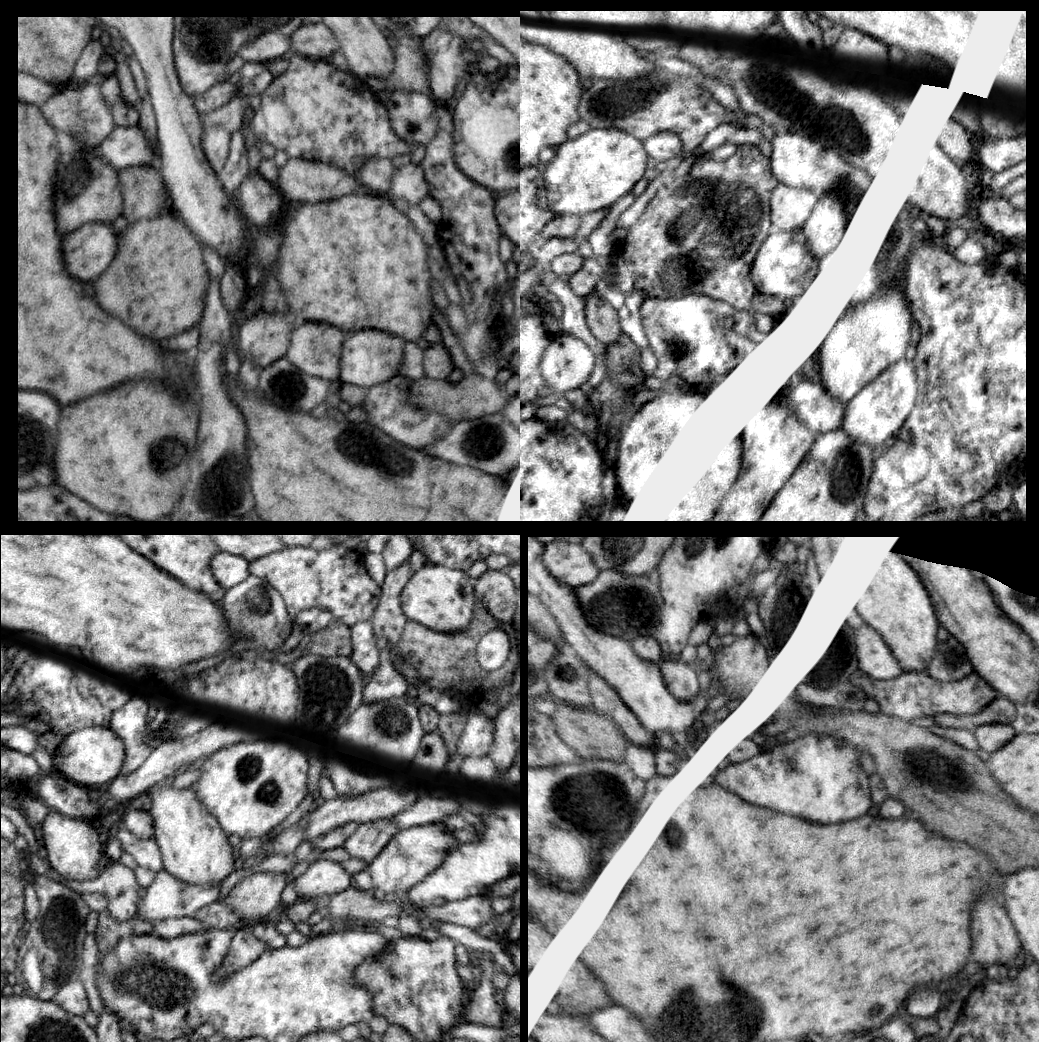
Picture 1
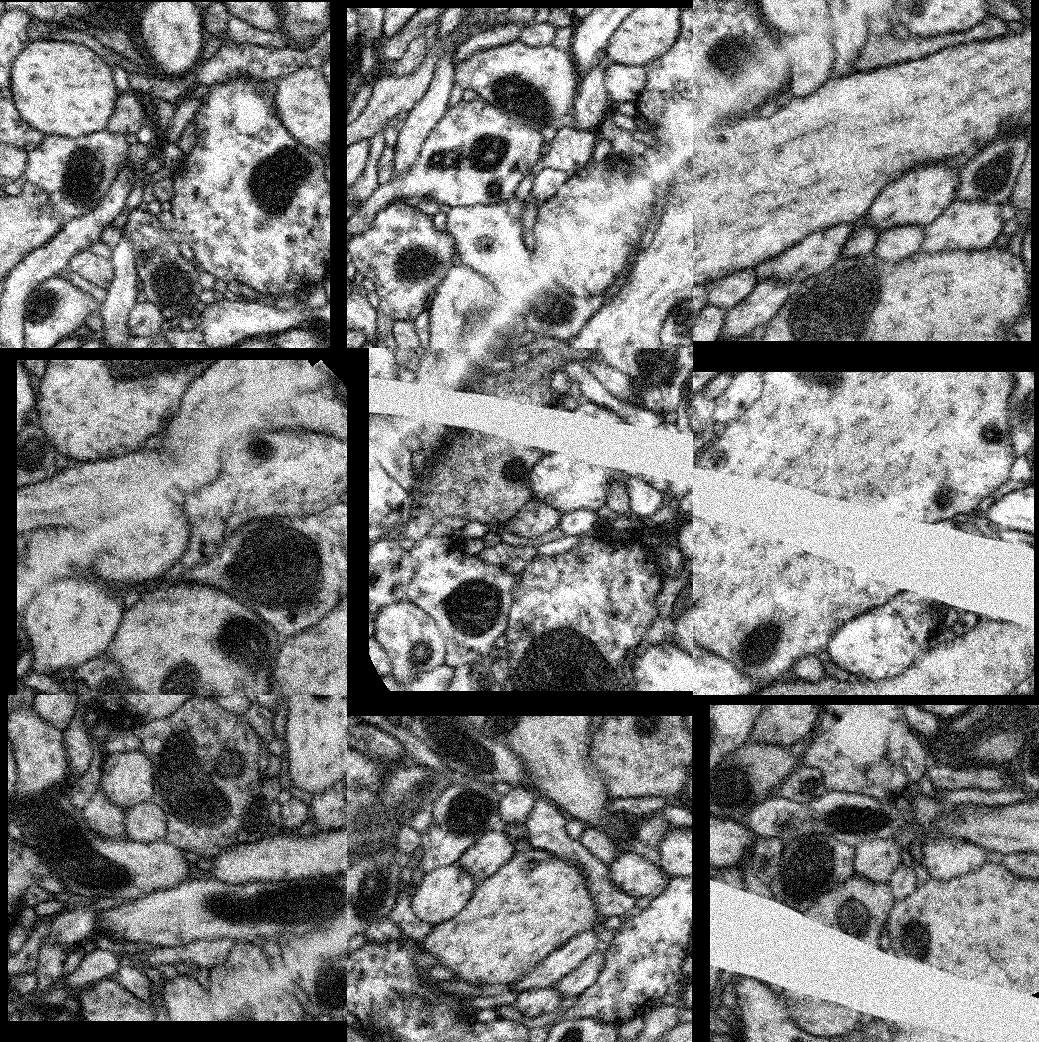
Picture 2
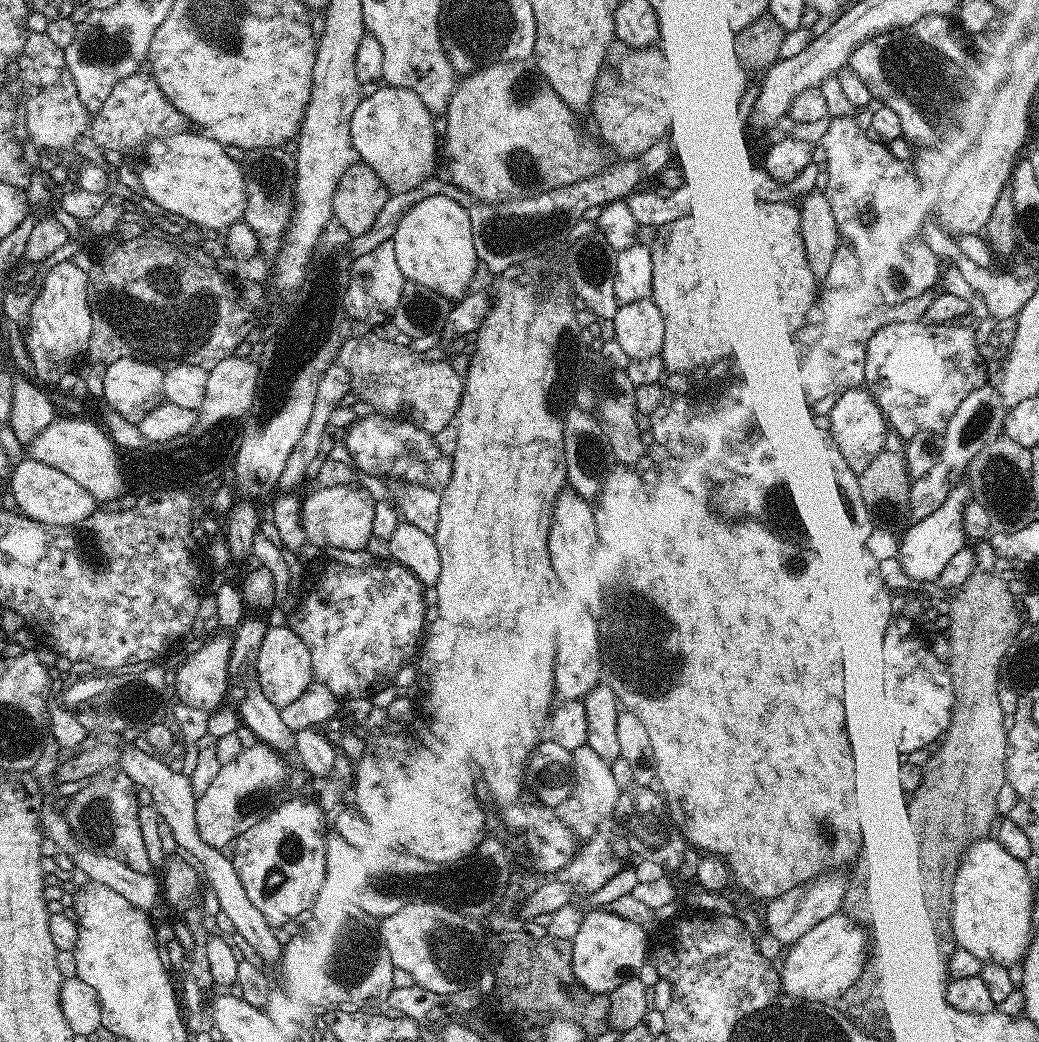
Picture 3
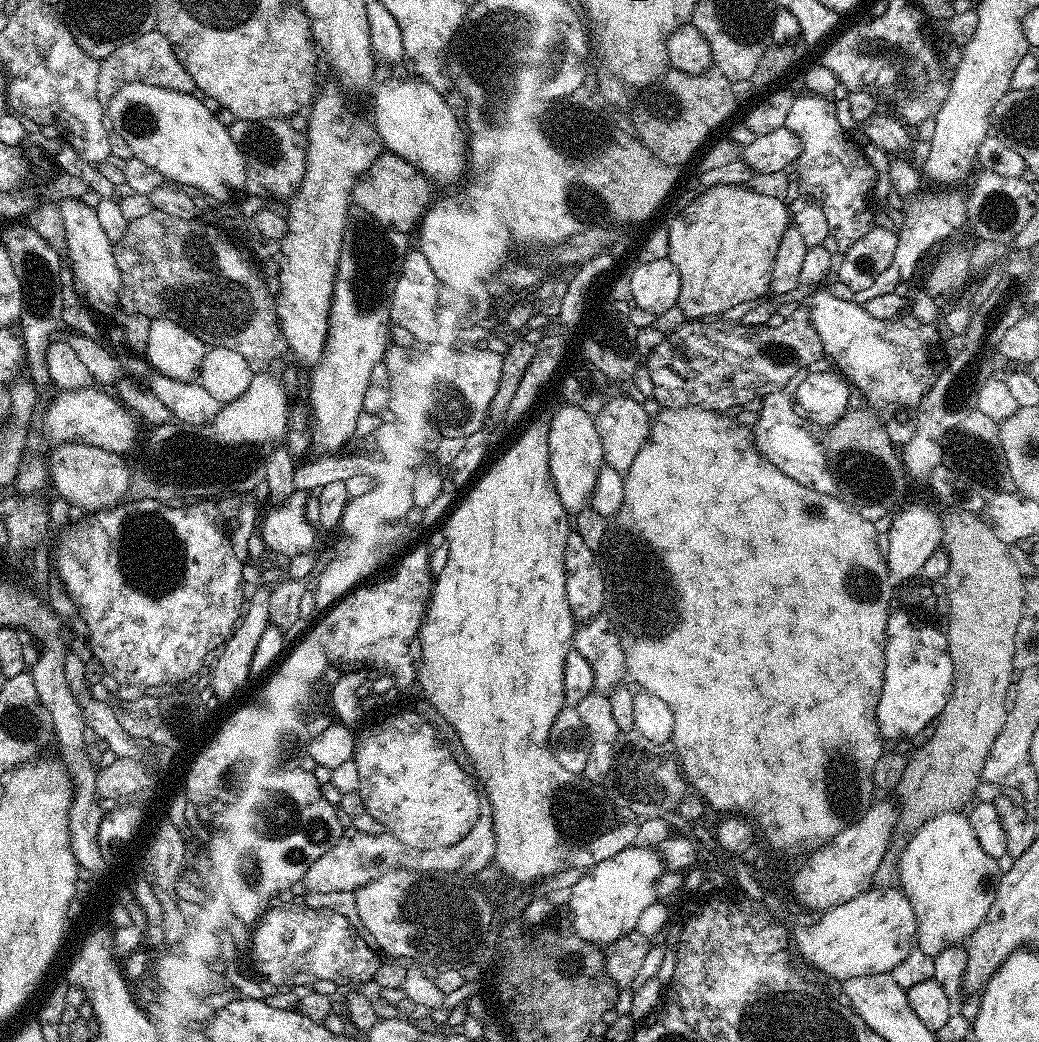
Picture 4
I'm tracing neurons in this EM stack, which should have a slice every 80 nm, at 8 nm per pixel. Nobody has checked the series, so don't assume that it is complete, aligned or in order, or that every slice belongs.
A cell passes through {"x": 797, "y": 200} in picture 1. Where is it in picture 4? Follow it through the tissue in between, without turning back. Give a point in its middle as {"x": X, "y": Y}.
{"x": 226, "y": 374}

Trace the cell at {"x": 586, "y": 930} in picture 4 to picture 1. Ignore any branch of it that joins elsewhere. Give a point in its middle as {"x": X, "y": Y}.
{"x": 434, "y": 594}

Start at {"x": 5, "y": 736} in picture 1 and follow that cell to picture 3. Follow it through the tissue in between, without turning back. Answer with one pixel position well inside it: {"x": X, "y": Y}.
{"x": 272, "y": 557}

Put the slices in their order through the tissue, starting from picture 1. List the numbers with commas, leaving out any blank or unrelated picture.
1, 3, 2, 4

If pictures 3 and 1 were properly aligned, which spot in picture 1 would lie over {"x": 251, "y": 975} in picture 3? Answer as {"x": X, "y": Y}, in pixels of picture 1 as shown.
{"x": 352, "y": 844}

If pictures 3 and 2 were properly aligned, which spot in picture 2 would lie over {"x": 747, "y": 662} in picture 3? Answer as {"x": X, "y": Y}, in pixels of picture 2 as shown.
{"x": 873, "y": 446}

